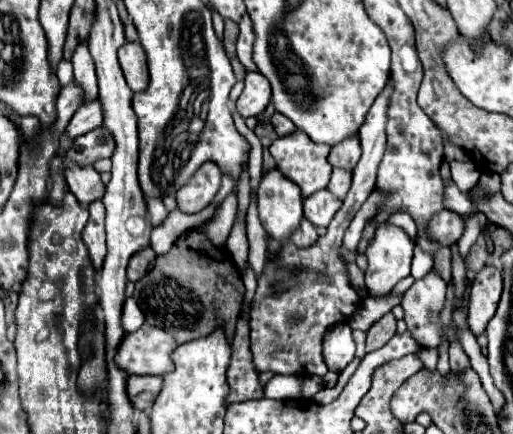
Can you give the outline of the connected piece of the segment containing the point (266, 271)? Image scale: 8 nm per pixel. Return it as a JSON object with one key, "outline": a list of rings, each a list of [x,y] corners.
{"outline":[[[393,80],[387,82],[383,92],[373,102],[371,110],[365,116],[363,126],[359,128],[361,142],[361,160],[353,168],[353,182],[343,200],[343,206],[337,210],[335,220],[331,220],[327,234],[313,244],[313,248],[297,248],[293,242],[281,246],[275,258],[265,260],[263,272],[257,278],[257,290],[251,302],[251,354],[257,372],[275,372],[275,374],[315,374],[325,376],[327,366],[321,354],[321,340],[329,326],[349,322],[349,318],[361,306],[361,294],[349,282],[349,270],[341,256],[343,234],[353,220],[355,212],[373,192],[373,180],[377,176],[377,164],[385,152],[385,124],[389,98],[393,94]]]}

